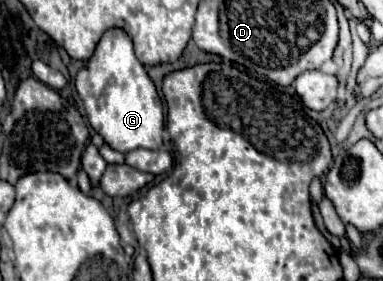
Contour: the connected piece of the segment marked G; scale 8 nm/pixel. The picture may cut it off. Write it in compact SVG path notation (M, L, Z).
M111 28L103 34L91 60L75 78L79 98L83 102L91 128L117 152L135 148L159 150L163 146L163 106L161 98L147 76L145 66L133 54L133 42L121 28Z

